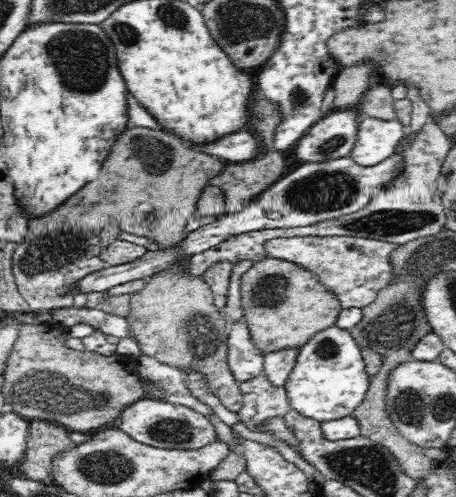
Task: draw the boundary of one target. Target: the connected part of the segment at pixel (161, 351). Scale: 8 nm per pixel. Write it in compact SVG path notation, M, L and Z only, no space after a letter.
M184 255L168 268L147 278L147 283L131 295L130 314L126 319L130 323L132 337L136 337L140 343L142 355L158 360L158 363L178 368L183 373L202 372L208 380L208 392L214 394L226 409L237 413L243 406L244 396L239 388L239 382L234 379L227 363L229 323L214 304L210 285L204 282L201 275L196 276L187 272L189 260L190 256Z

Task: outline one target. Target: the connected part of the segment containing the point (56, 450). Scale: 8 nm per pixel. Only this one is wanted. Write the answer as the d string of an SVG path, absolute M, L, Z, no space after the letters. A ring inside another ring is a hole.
M42 420L30 421L29 435L26 456L15 473L30 480L42 481L52 474L52 458L75 444L69 440L68 431Z

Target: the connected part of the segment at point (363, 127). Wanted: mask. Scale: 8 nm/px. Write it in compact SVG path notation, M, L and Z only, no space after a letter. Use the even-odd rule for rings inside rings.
M363 116L349 157L361 166L380 164L396 151L405 129L397 118L385 121Z

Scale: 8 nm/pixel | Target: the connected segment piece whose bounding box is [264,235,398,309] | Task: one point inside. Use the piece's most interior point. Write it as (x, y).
(356, 269)

